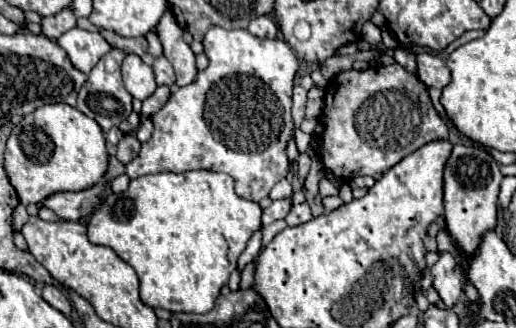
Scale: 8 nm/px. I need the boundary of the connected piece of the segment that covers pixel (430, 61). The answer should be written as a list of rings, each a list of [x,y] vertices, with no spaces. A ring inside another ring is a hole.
[[[419,53],[417,55],[417,75],[427,87],[437,87],[443,89],[451,81],[451,71],[447,69],[445,61],[435,55]]]

